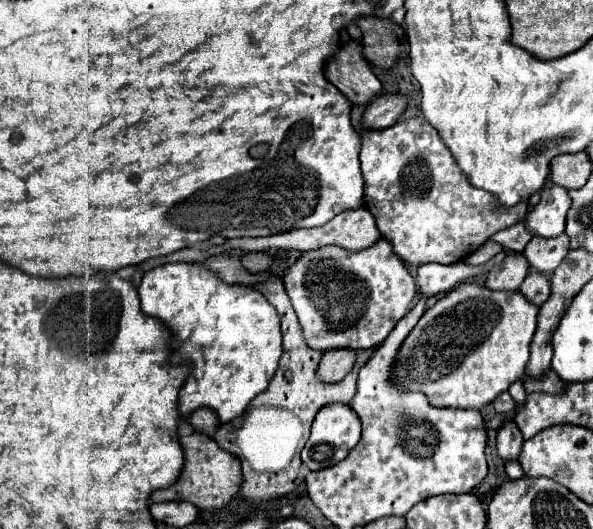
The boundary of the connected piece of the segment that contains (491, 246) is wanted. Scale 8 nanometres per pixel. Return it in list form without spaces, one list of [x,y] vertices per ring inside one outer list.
[[[492,240],[487,241],[483,244],[477,251],[474,251],[470,255],[468,255],[464,262],[469,265],[478,266],[488,262],[492,259],[496,254],[503,250],[500,245]]]

